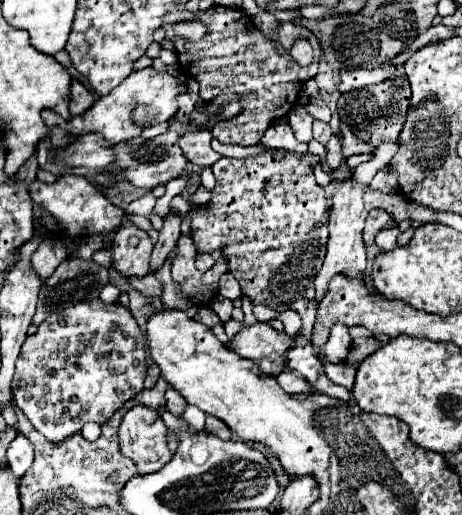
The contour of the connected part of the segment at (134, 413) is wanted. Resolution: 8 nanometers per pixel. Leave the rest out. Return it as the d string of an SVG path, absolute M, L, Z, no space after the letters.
M148 406L130 408L118 428L118 442L124 456L128 456L140 472L156 472L170 458L166 448L166 424L156 410Z

